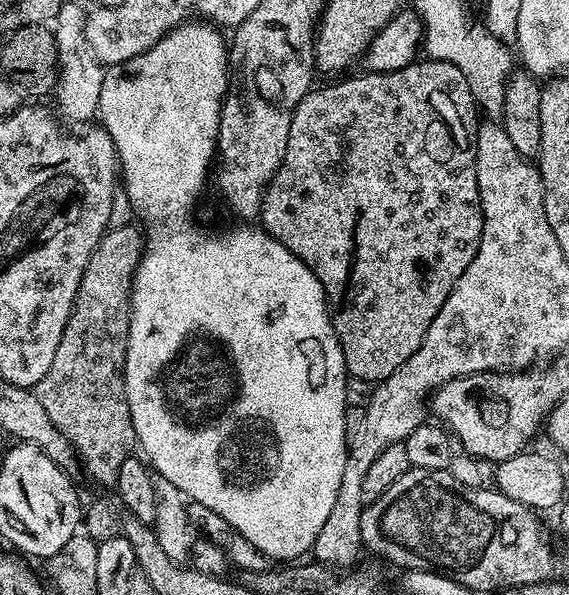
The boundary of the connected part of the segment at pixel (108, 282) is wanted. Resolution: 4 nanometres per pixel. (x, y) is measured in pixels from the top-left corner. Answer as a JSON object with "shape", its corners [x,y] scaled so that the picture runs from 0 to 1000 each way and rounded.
{"shape":[[[200,382],[183,393],[163,418],[128,506],[121,539],[114,546],[114,560],[107,560],[107,580],[100,580],[100,595],[93,598],[93,613],[86,613],[86,627],[79,627],[79,634],[72,634],[72,640],[58,650],[79,694],[91,703],[93,714],[100,714],[100,721],[107,721],[107,728],[114,728],[114,734],[121,734],[132,750],[149,798],[153,792],[163,810],[188,815],[200,813],[213,775],[232,770],[236,758],[230,756],[241,751],[234,701],[220,661],[216,615],[230,545],[230,487],[255,420],[255,395],[246,383],[243,388],[237,382]]]}

